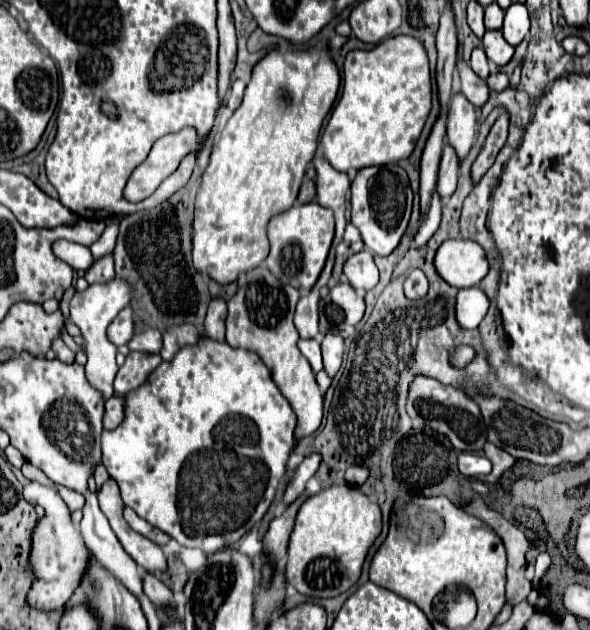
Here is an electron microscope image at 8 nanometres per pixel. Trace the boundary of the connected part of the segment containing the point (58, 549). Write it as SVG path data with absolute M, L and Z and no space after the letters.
M29 482L23 488L23 496L29 504L41 506L45 510L45 522L37 524L37 530L33 534L33 550L31 550L31 564L35 570L37 580L33 582L29 590L29 604L41 610L57 610L67 604L67 600L73 596L75 588L79 586L79 580L83 578L87 564L89 564L89 552L87 546L75 528L73 522L69 522L69 510L61 496L51 488L43 486L39 482Z

